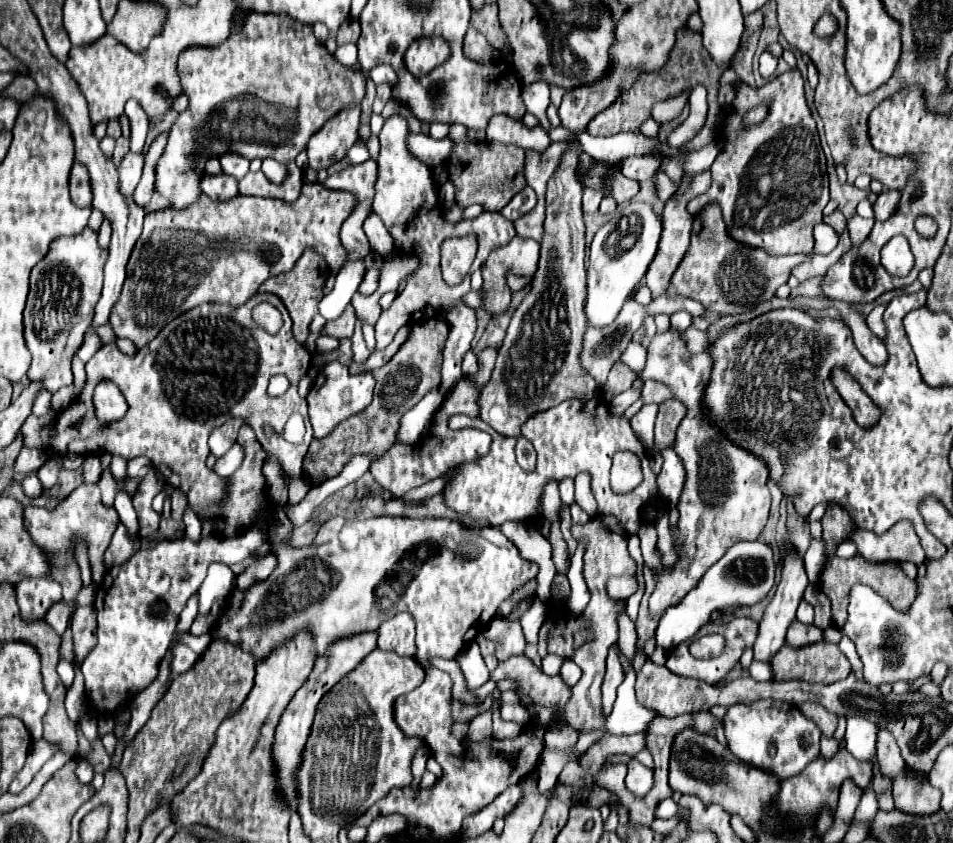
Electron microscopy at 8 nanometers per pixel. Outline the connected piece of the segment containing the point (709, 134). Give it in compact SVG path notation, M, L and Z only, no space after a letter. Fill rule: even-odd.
M682 27L676 33L676 43L674 43L674 49L670 51L670 61L662 69L658 69L658 73L642 73L634 81L634 85L626 93L622 93L618 97L618 101L614 101L608 109L604 109L602 113L598 113L598 117L594 117L590 121L590 125L586 127L586 131L590 135L594 135L594 137L608 137L608 135L616 135L620 131L638 131L638 127L650 117L650 109L652 109L654 103L664 101L668 97L676 97L676 95L680 95L684 91L692 91L696 85L704 85L706 91L708 91L708 117L706 117L706 123L704 123L704 127L700 129L700 133L690 143L686 143L686 145L680 147L680 155L672 157L670 165L664 169L666 175L672 181L682 181L682 177L684 177L682 155L690 153L690 151L698 151L704 145L708 145L710 141L714 141L716 127L720 125L722 113L720 113L720 107L718 107L718 79L724 73L724 69L726 67L714 63L712 57L708 53L704 53L704 45L700 41L700 33L694 33L692 29Z

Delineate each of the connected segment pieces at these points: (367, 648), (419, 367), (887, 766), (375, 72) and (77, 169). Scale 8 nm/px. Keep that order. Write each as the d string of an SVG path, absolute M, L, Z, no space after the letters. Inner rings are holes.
M366 631L366 633L354 633L354 637L342 637L342 641L334 641L334 645L330 645L330 651L326 651L322 657L316 659L316 665L314 665L308 681L296 691L296 695L290 701L290 705L282 713L282 719L280 719L278 727L276 727L274 761L276 761L276 769L278 769L278 777L280 777L280 787L282 787L284 799L290 805L290 811L298 809L298 795L296 795L296 785L294 785L294 773L296 773L300 761L302 761L302 749L304 749L304 743L308 739L308 733L310 733L310 727L312 727L312 721L314 721L316 705L322 699L322 695L328 693L330 687L334 687L368 653L372 653L376 649L376 639L378 639L376 631Z
M426 319L412 327L408 339L398 349L398 353L384 367L374 371L376 389L372 405L368 405L362 413L342 421L328 437L312 441L308 455L304 459L304 471L308 471L312 481L322 483L330 477L336 477L344 469L344 465L358 453L382 455L394 445L402 415L410 411L430 389L436 389L440 385L444 343L446 343L446 323Z
M878 727L877 733L877 759L882 767L882 773L894 779L904 769L904 759L892 733L884 727Z
M378 65L378 67L374 67L374 69L370 69L370 71L366 73L366 77L372 79L374 85L380 85L380 83L384 83L384 81L390 83L390 85L396 83L396 73L394 73L394 69L392 69L390 65Z
M74 161L70 171L70 199L76 207L90 207L92 205L92 189L90 189L90 175L86 167Z

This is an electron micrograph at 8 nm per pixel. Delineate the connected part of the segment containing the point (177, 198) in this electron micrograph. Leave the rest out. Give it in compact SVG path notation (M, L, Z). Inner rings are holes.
M272 13L248 15L244 27L240 31L232 27L230 37L218 49L202 49L202 47L186 49L178 59L178 75L186 95L190 97L190 107L178 115L178 121L170 131L164 155L156 165L156 189L160 195L174 201L172 203L174 209L188 207L202 193L200 191L202 159L208 159L208 153L222 155L226 151L234 151L240 153L242 157L248 157L250 161L256 157L258 159L272 157L280 163L294 161L296 155L306 149L308 139L328 119L332 119L332 115L336 115L342 107L346 107L352 101L354 103L362 101L366 85L366 79L360 73L354 73L350 67L340 65L334 59L334 55L328 55L328 49L314 37L312 25L302 25L300 21L294 21L286 15L272 15ZM232 101L254 103L250 117L250 131L236 129L234 123L228 121L230 111L226 107ZM258 105L266 105L264 117L270 119L254 119L254 109L256 117L258 115L262 117L262 113L258 113Z

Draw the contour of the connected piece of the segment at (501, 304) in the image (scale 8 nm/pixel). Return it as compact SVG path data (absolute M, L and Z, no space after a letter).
M514 237L510 243L492 249L490 257L486 259L486 263L482 265L482 277L484 277L484 297L482 297L482 309L488 311L490 315L500 315L508 309L510 301L512 301L512 291L508 291L508 283L504 279L504 275L510 271L514 275L526 277L526 275L534 275L534 271L538 269L538 261L540 257L540 244L532 239L520 239Z

